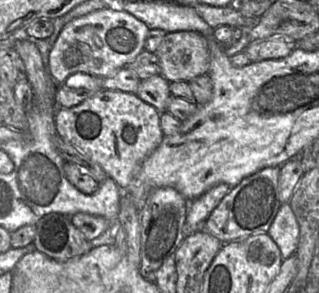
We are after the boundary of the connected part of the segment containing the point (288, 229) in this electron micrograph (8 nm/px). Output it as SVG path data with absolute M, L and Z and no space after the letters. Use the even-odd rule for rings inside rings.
M288 203L281 204L267 233L279 247L283 260L295 254L299 241L299 224Z

